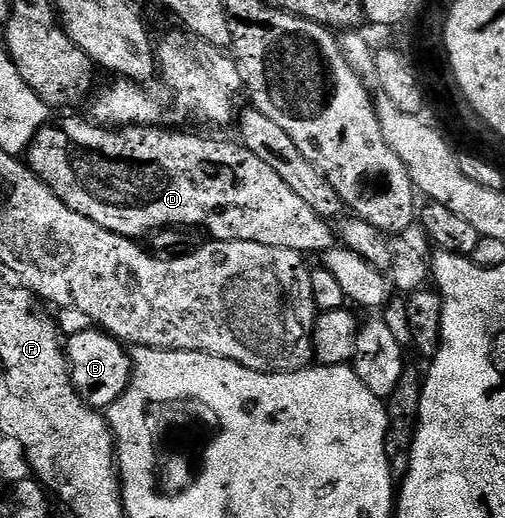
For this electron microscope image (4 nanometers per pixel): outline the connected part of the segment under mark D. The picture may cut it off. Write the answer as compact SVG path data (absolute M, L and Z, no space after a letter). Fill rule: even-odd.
M84 117L84 119L59 119L57 121L55 119L40 128L33 137L31 146L25 152L25 162L41 182L49 185L49 189L53 189L53 193L57 197L61 197L61 201L65 201L65 205L69 209L89 217L97 225L122 235L124 239L139 241L144 238L142 235L149 234L148 236L150 236L152 233L158 233L164 229L204 227L211 234L208 236L212 240L221 243L225 241L253 241L257 245L293 249L300 253L308 253L307 251L322 253L336 246L337 235L333 230L332 224L328 220L321 218L313 209L309 209L309 205L305 205L305 201L301 201L301 197L297 197L297 193L293 193L293 189L289 189L289 185L285 185L285 181L281 181L281 177L277 177L277 173L273 173L273 169L269 169L269 165L265 165L265 161L259 160L258 157L253 157L253 153L249 153L247 147L240 145L238 142L235 142L236 144L218 143L215 139L202 139L199 135L186 135L183 131L162 131L163 129L159 125L149 127L104 127L87 117Z

